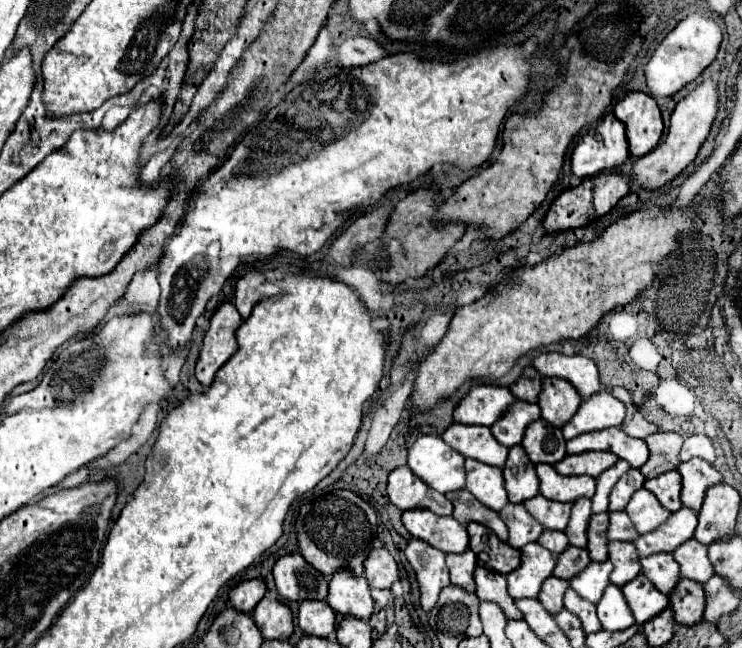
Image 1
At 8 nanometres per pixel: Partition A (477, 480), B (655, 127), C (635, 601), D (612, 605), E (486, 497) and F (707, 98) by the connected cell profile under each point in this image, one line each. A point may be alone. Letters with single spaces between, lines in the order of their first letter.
A E
B
C
D
F

